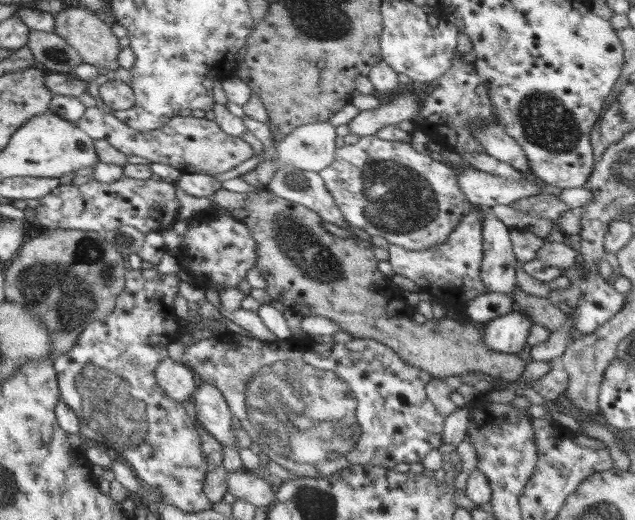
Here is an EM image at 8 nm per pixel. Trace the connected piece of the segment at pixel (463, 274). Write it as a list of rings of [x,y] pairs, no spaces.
[[[473,206],[460,218],[447,240],[427,250],[409,250],[399,245],[387,247],[393,273],[409,278],[420,286],[429,298],[441,303],[449,315],[463,317],[469,301],[487,293],[480,281],[482,247],[482,209]]]

